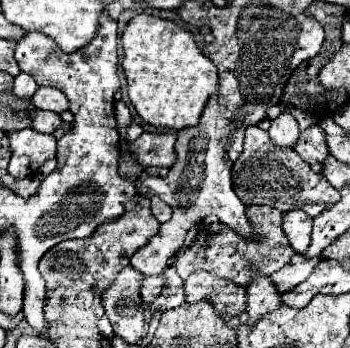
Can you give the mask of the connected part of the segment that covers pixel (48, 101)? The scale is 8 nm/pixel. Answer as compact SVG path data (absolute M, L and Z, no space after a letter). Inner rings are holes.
M39 87L33 95L33 103L39 109L49 109L55 113L63 113L69 109L69 101L67 101L65 93L55 87Z

